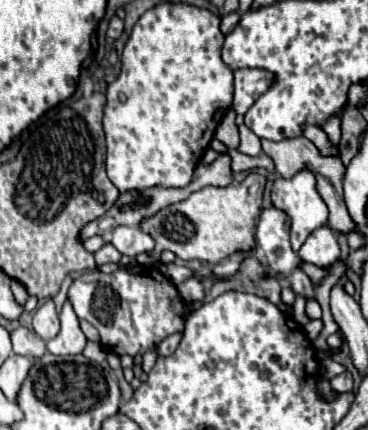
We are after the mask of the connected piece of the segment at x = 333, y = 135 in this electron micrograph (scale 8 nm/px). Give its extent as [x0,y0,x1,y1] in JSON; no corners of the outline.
[321,116,341,146]

